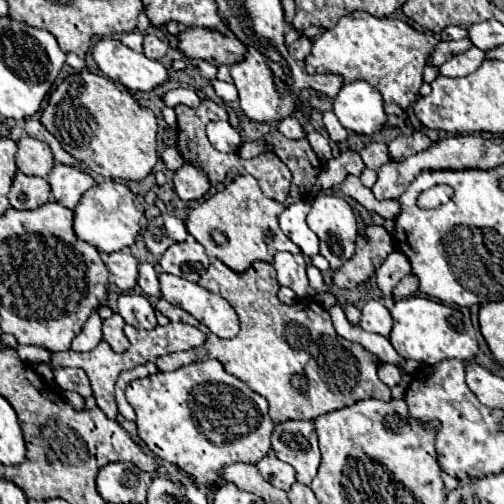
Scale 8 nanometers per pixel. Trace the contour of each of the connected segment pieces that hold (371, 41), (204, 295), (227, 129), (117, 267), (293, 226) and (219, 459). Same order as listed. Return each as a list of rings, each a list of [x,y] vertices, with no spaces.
[[[355,11],[339,19],[339,23],[321,37],[313,41],[311,55],[305,59],[305,71],[313,73],[333,73],[349,81],[367,81],[383,95],[385,103],[397,103],[407,109],[419,97],[419,87],[423,83],[423,67],[427,55],[437,47],[437,39],[431,31],[415,31],[401,19],[377,19],[365,11]]]
[[[159,273],[159,285],[163,299],[189,311],[215,335],[235,337],[239,333],[237,313],[223,297],[209,293],[197,283],[191,283],[181,277],[173,277],[169,273]]]
[[[207,125],[207,137],[217,151],[235,153],[241,147],[241,137],[231,125]]]
[[[123,249],[123,251],[117,251],[117,253],[109,253],[107,259],[105,259],[105,265],[109,269],[109,277],[111,281],[127,291],[127,289],[133,289],[135,283],[137,283],[137,267],[139,267],[139,261],[131,255],[131,251]]]
[[[297,201],[285,209],[279,217],[281,231],[305,253],[305,255],[317,255],[319,253],[319,241],[317,235],[309,229],[305,217],[309,213],[309,201]]]
[[[217,359],[135,379],[125,389],[125,397],[135,409],[139,439],[159,459],[181,467],[207,489],[221,483],[225,465],[239,461],[255,465],[271,451],[273,421],[267,413],[267,401],[229,375]]]

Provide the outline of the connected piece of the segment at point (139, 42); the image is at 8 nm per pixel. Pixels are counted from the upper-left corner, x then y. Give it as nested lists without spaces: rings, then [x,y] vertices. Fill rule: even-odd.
[[[131,31],[131,33],[125,33],[123,37],[121,37],[121,43],[123,45],[127,45],[129,49],[133,49],[133,51],[143,51],[143,33],[141,31]]]

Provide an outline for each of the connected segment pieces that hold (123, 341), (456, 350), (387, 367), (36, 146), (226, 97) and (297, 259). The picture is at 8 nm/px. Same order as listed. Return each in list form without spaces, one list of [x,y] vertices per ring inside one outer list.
[[[113,313],[113,317],[109,317],[109,319],[103,319],[103,341],[117,353],[121,353],[129,347],[123,327],[125,327],[125,321],[121,319],[119,313]]]
[[[409,297],[399,299],[393,305],[391,317],[393,317],[393,329],[389,341],[403,359],[415,359],[421,361],[423,365],[437,365],[445,359],[471,361],[479,351],[477,339],[473,333],[467,331],[463,323],[463,313],[459,309],[447,307],[443,303],[425,297]]]
[[[383,363],[383,365],[379,367],[377,375],[379,375],[379,379],[381,379],[385,385],[389,385],[389,387],[395,387],[395,385],[401,381],[401,371],[399,371],[395,365],[391,365],[391,363]]]
[[[21,137],[19,139],[19,151],[17,151],[17,169],[25,175],[37,175],[47,177],[53,169],[53,153],[47,143],[41,143],[33,137]]]
[[[213,81],[213,89],[219,95],[219,99],[223,99],[225,103],[237,101],[237,89],[235,89],[235,85],[229,85],[229,83],[223,83],[223,81]]]
[[[277,253],[273,259],[277,281],[283,287],[291,287],[297,297],[307,297],[311,293],[309,281],[305,275],[305,259],[301,255]]]

